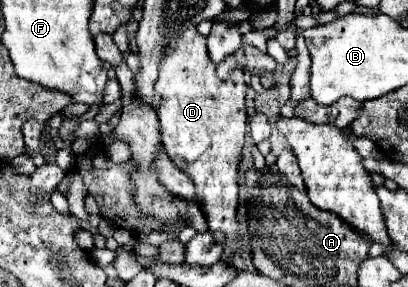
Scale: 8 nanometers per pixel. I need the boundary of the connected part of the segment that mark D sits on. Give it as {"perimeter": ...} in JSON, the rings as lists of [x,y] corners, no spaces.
{"perimeter":[[[186,28],[176,36],[176,46],[162,52],[160,76],[154,84],[154,90],[162,98],[156,108],[162,144],[176,166],[194,180],[210,230],[220,230],[226,236],[222,260],[228,262],[230,256],[240,248],[236,236],[236,174],[246,136],[244,74],[240,68],[236,68],[228,80],[220,80],[216,76],[216,64],[210,60],[206,48],[206,36],[202,36],[196,28]]]}

